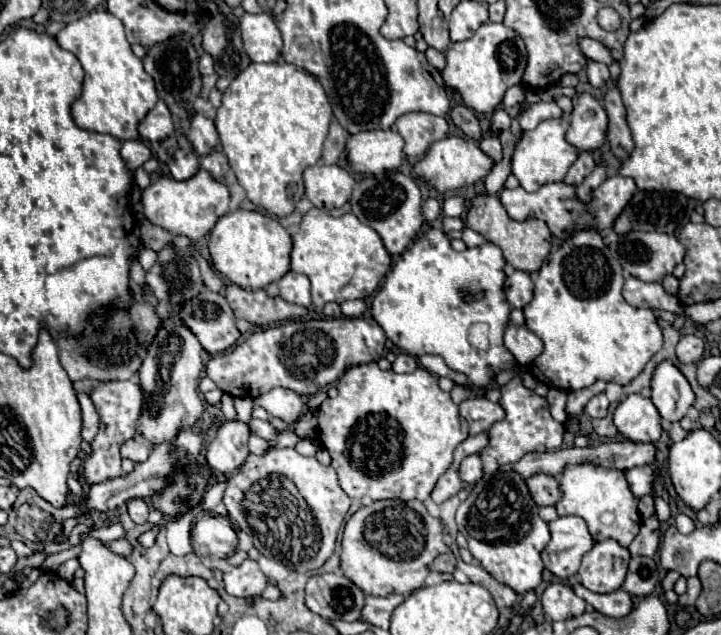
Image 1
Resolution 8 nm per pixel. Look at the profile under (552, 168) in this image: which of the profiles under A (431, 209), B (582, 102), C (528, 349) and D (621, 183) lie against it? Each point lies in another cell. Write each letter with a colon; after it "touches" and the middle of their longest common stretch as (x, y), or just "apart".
A: apart
B: touches (565, 135)
C: apart
D: touches (540, 187)

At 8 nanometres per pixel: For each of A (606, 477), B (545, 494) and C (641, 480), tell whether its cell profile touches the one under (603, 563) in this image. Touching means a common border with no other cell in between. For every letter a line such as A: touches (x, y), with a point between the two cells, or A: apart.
A: touches (613, 539)
B: apart
C: apart

